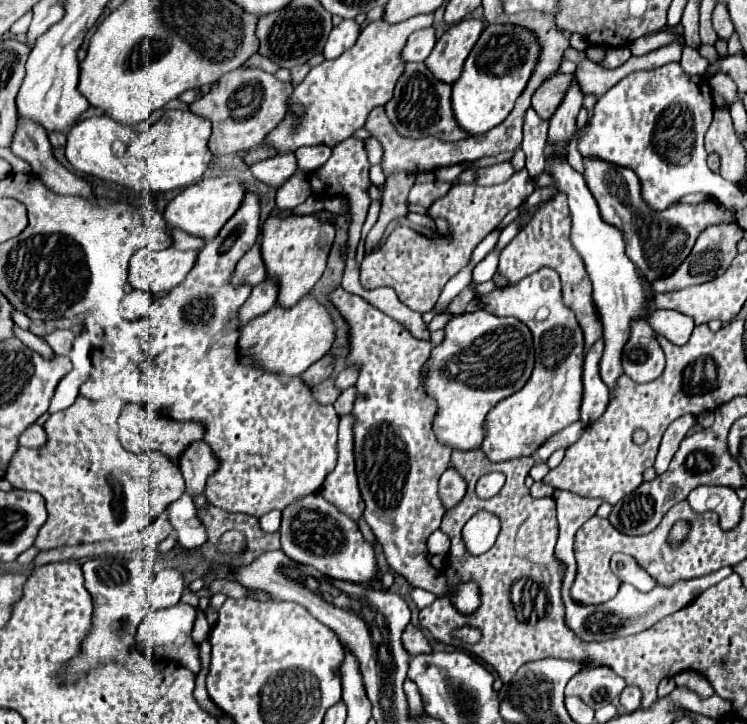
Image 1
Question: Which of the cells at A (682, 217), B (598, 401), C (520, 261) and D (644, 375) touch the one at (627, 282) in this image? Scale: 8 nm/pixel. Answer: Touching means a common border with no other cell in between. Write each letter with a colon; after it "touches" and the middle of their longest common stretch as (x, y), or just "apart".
A: touches (612, 224)
B: touches (598, 366)
C: touches (575, 248)
D: touches (626, 341)

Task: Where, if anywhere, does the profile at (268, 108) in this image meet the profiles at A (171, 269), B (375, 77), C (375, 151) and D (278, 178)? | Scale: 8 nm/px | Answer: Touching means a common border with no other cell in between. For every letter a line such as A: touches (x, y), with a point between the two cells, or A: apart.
A: apart
B: touches (277, 124)
C: apart
D: touches (262, 159)

